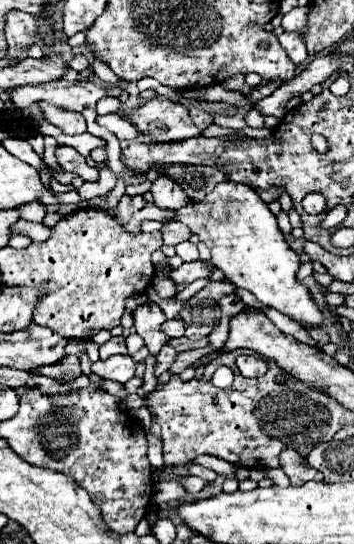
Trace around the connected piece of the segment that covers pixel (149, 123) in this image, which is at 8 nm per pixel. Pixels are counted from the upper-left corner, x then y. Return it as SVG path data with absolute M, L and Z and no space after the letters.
M165 97L151 99L149 105L130 111L124 118L137 125L145 139L173 141L199 135L199 129L189 121L187 109Z

